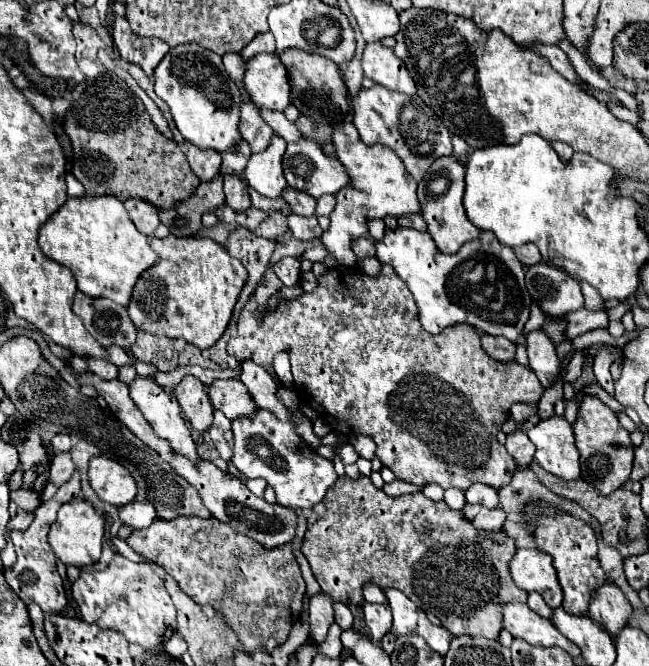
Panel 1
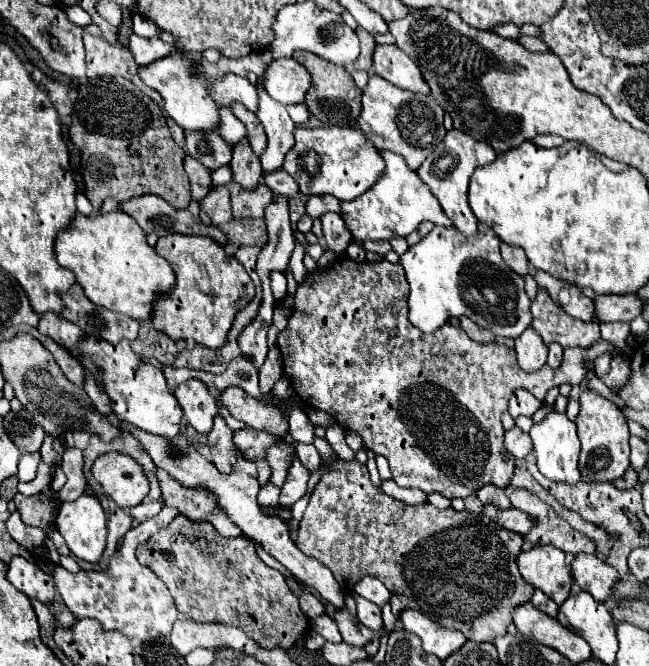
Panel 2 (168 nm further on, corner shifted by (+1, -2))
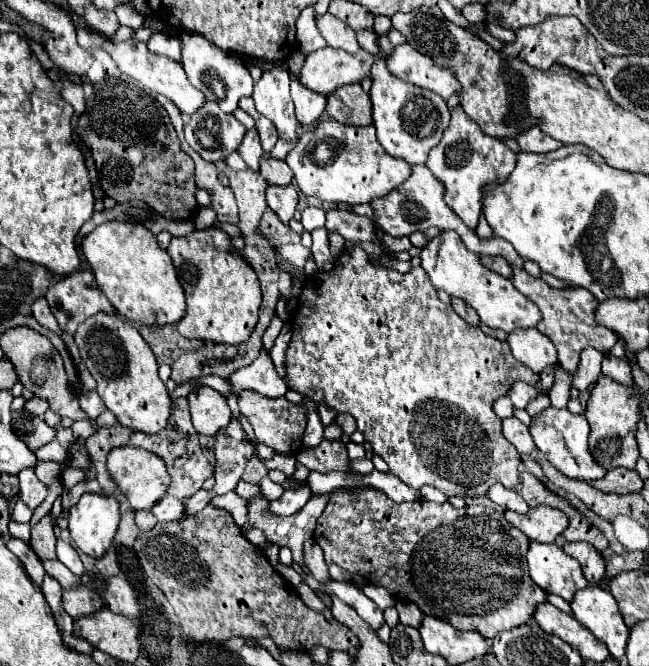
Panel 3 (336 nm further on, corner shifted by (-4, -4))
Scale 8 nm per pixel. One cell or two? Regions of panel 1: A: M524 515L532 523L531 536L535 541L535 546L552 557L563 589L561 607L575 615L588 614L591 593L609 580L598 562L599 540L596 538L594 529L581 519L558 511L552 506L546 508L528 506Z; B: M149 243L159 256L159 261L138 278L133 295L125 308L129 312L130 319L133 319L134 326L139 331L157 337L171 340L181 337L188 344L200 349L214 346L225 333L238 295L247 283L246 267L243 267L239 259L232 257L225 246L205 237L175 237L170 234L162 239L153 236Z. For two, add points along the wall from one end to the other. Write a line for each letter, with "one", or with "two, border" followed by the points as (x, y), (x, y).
A: one
B: one

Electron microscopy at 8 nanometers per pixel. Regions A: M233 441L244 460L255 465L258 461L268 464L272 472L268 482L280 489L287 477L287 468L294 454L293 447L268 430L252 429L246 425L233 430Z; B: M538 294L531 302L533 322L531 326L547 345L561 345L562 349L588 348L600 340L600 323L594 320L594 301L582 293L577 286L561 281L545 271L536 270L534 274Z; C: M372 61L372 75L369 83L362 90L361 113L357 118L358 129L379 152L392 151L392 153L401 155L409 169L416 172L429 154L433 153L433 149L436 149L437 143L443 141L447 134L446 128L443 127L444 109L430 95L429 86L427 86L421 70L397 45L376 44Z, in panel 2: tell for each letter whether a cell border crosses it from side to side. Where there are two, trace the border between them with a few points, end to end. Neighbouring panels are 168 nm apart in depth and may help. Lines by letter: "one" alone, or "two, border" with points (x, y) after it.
A: two, border (282, 442), (273, 444), (266, 451), (266, 461)
B: two, border (538, 288), (542, 288), (556, 304), (571, 316), (585, 321), (593, 320)
C: two, border (372, 74), (375, 73), (405, 90), (429, 94)

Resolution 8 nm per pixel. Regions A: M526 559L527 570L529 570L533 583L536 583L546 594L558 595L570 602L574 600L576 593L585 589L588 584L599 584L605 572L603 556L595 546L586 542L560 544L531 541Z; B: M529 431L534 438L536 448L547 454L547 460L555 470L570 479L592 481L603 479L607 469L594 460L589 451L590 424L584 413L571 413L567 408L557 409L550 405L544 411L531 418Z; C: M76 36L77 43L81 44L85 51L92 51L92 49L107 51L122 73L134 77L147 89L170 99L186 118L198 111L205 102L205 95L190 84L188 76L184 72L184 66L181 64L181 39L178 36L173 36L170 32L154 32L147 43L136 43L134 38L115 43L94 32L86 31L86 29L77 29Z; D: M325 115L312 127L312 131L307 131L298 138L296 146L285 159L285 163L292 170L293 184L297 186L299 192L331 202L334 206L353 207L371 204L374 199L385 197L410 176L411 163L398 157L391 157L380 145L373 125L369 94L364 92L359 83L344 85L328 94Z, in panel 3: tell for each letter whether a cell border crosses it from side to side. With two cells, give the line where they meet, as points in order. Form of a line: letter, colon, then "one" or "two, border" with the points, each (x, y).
A: two, border (562, 544), (561, 548), (575, 559), (580, 566), (582, 574), (589, 583)
B: one
C: two, border (147, 43), (146, 45), (154, 53), (162, 54), (167, 58), (180, 62)
D: two, border (325, 116), (335, 118), (346, 124), (372, 124)

